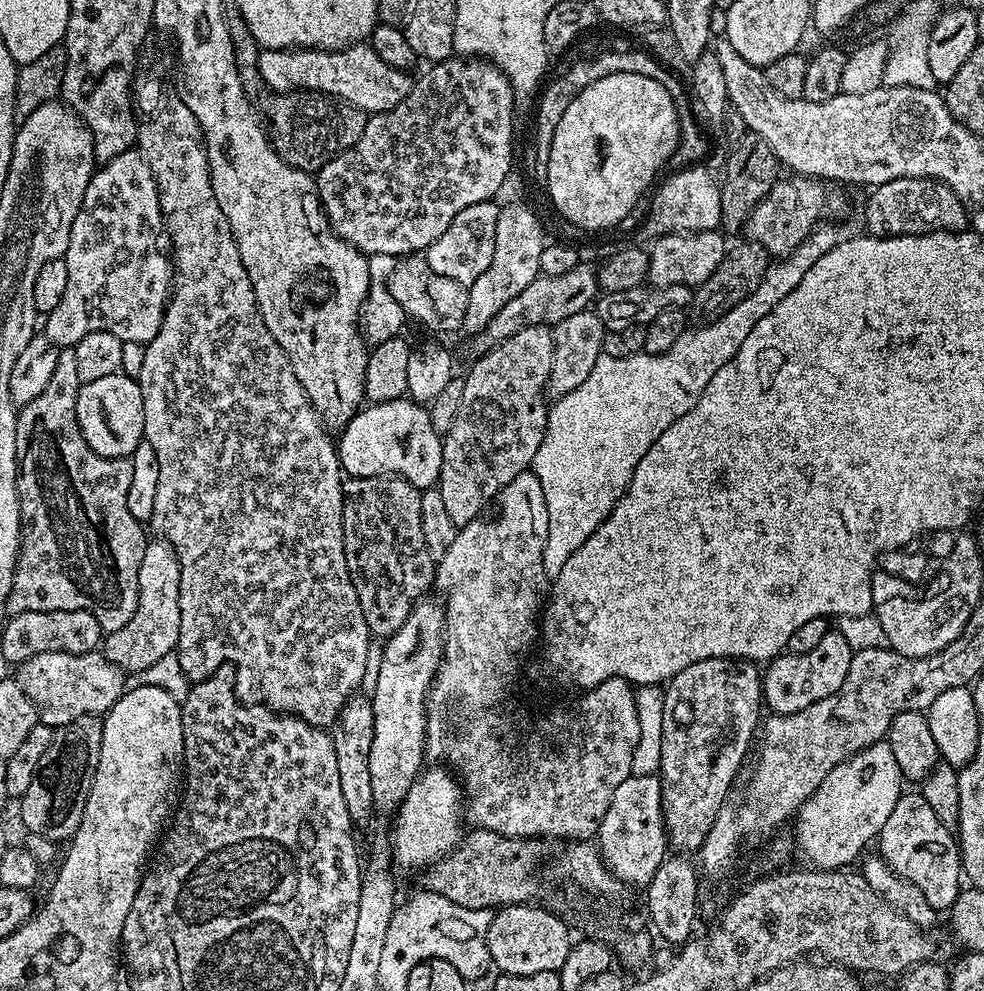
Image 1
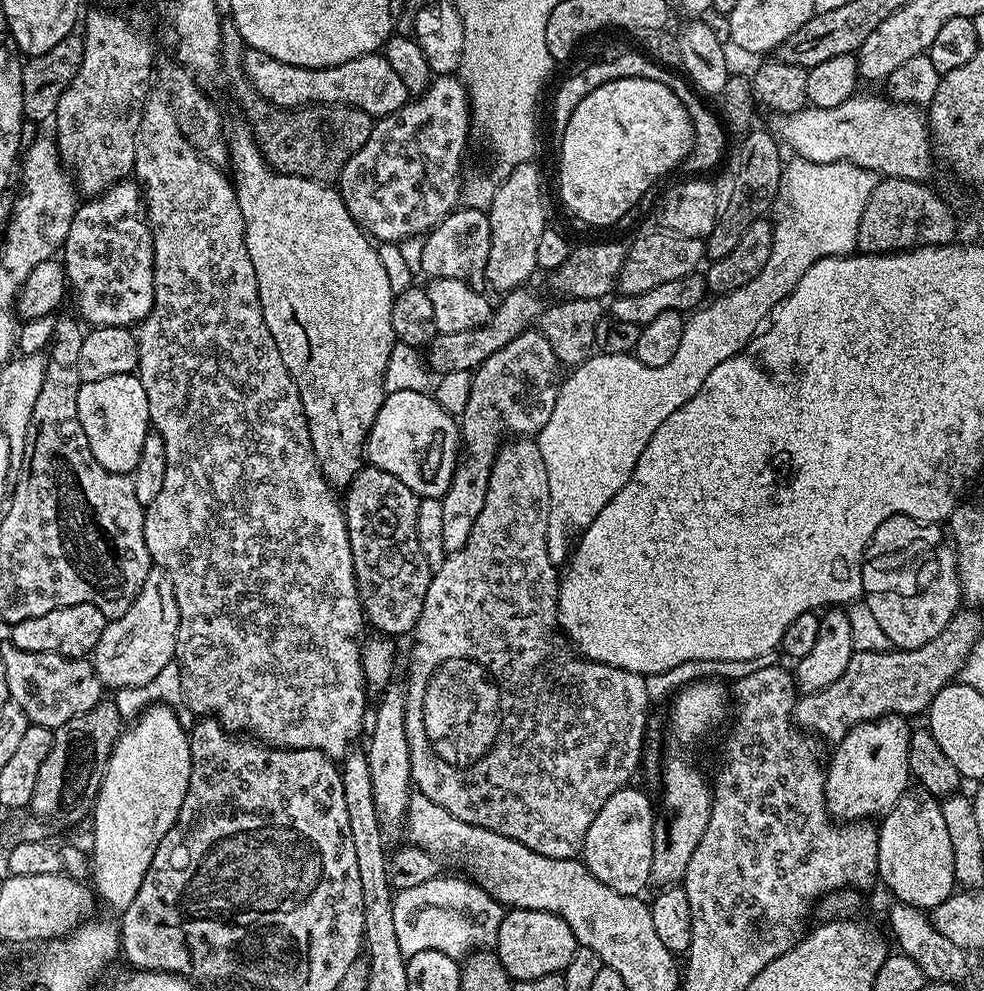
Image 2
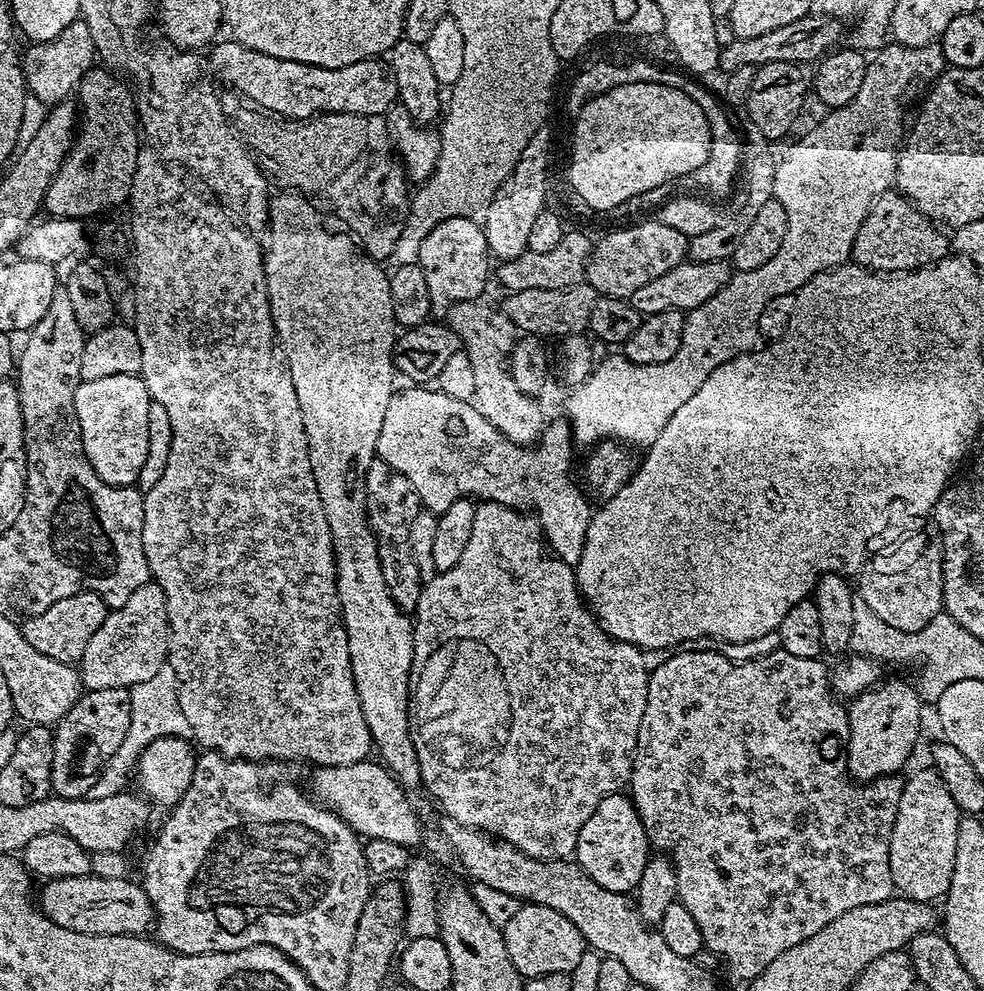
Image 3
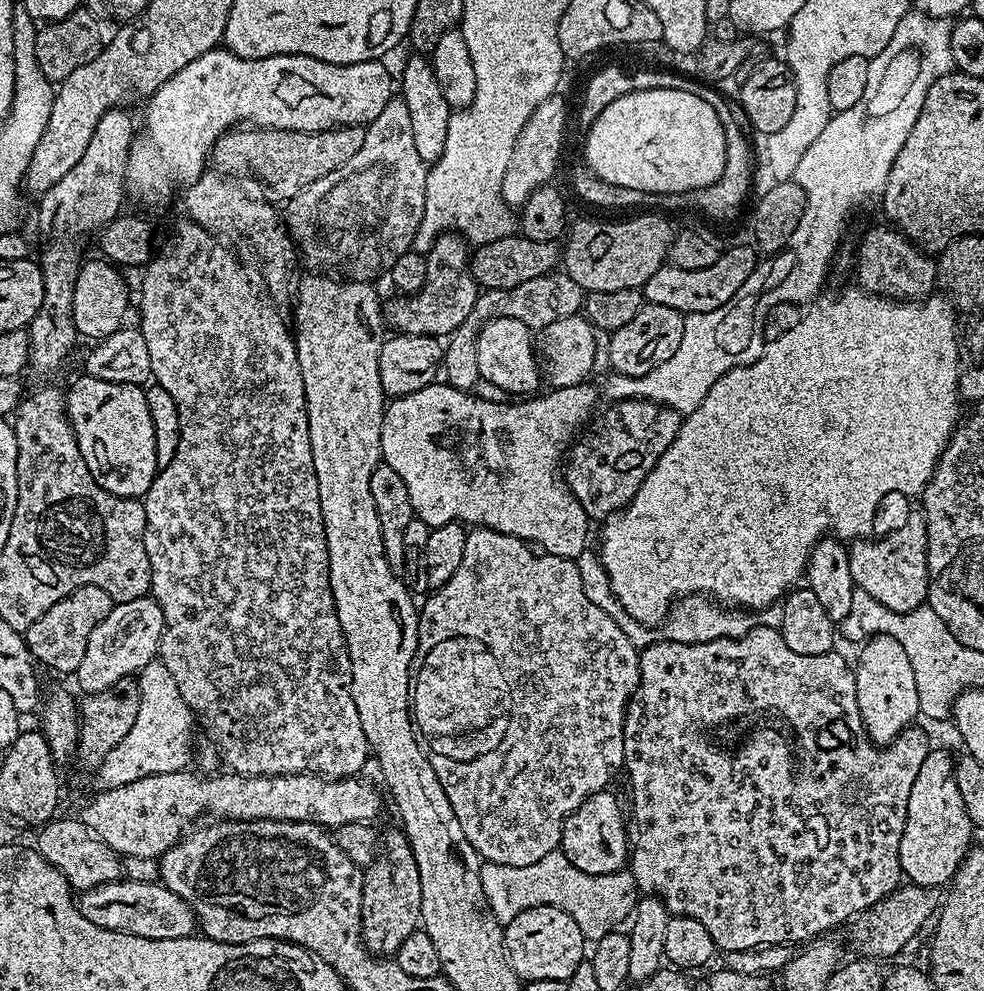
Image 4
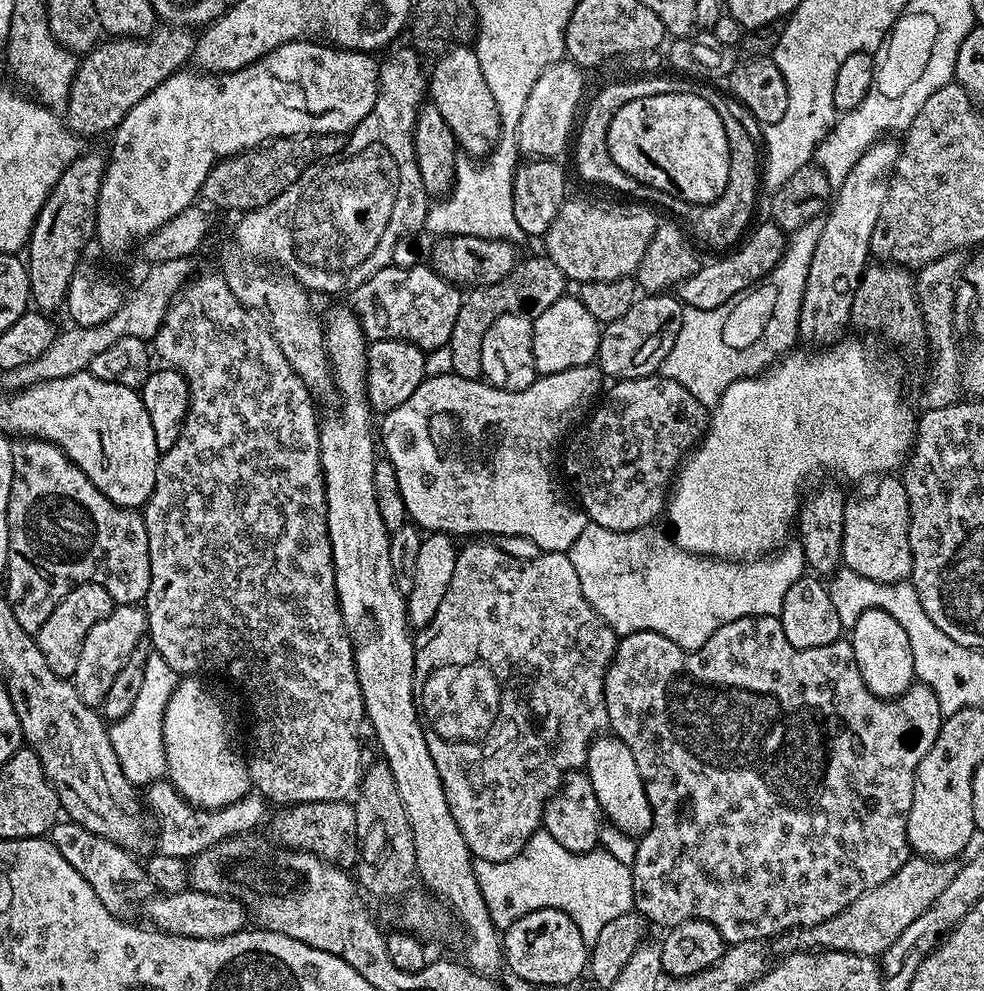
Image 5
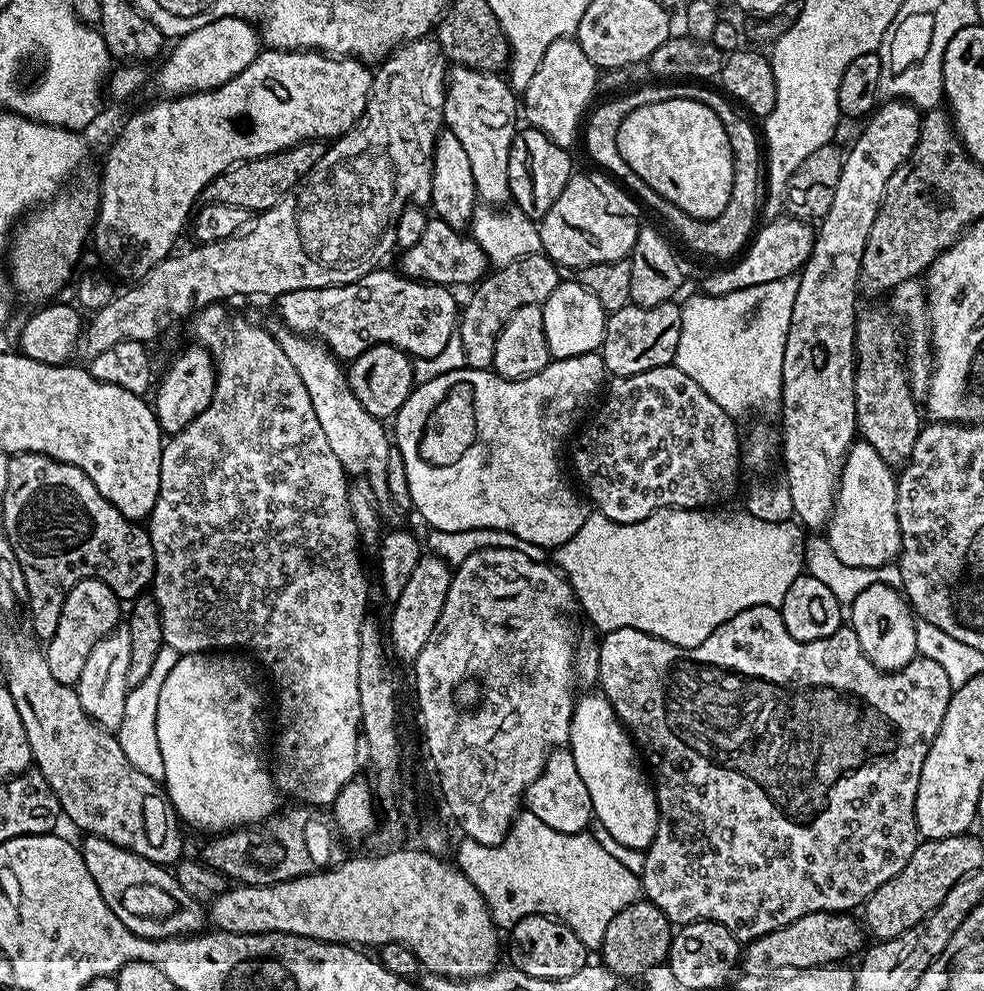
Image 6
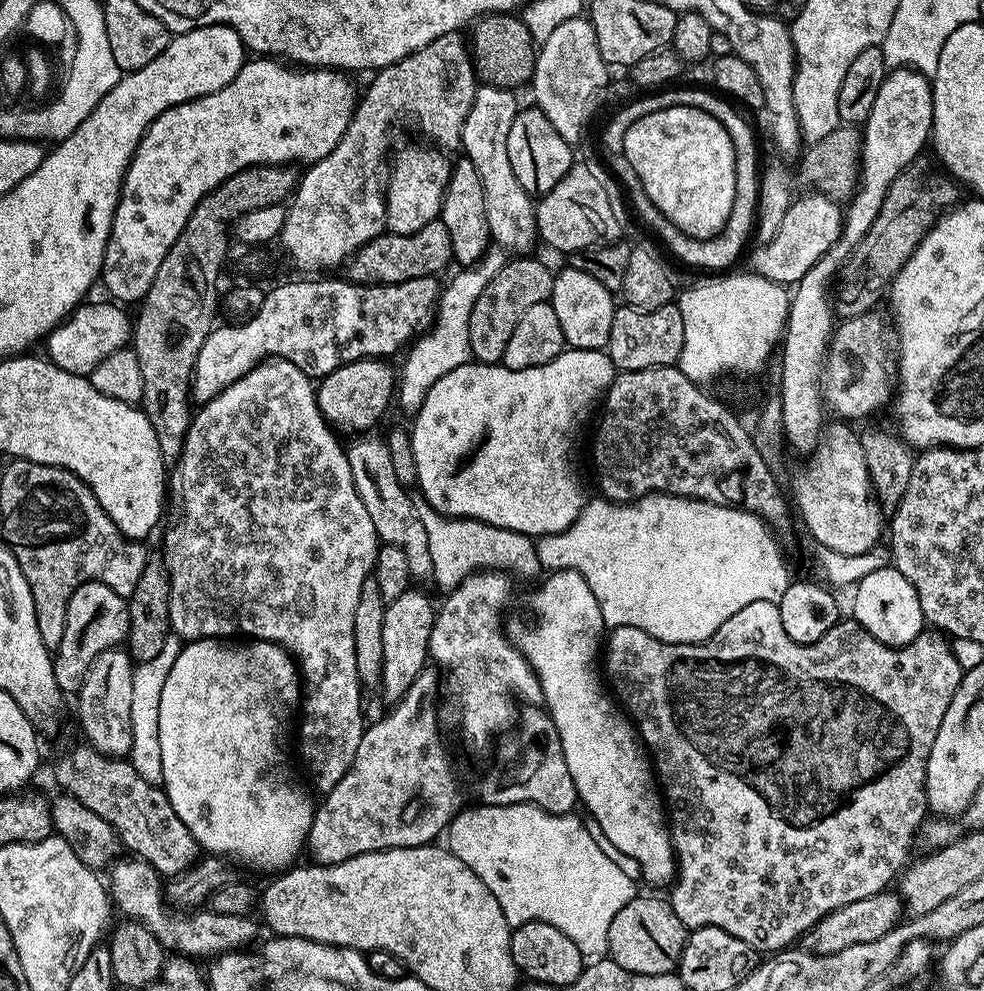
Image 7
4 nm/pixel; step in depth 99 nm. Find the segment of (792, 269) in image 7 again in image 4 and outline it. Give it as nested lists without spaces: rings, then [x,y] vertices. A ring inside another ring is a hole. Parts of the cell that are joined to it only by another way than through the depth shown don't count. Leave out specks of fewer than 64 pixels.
[[[736,244],[733,248],[725,247],[718,262],[702,266],[702,270],[682,270],[665,262],[661,268],[654,270],[654,274],[650,274],[650,278],[646,278],[642,295],[647,303],[670,306],[670,310],[678,310],[681,314],[718,310],[718,306],[726,306],[726,302],[730,302],[730,298],[738,294],[742,282],[750,278],[757,263],[757,249],[752,246],[747,248],[744,244]]]

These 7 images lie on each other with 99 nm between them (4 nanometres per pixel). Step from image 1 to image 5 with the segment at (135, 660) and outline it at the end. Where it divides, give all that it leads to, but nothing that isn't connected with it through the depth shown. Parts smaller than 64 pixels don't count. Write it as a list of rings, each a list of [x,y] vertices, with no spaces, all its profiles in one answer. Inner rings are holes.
[[[116,604],[112,612],[86,634],[86,642],[82,646],[82,655],[78,658],[78,670],[70,677],[78,690],[78,698],[90,707],[99,709],[106,698],[106,690],[110,690],[110,682],[122,670],[126,658],[145,639],[148,630],[148,617],[144,615],[143,607],[134,604]]]

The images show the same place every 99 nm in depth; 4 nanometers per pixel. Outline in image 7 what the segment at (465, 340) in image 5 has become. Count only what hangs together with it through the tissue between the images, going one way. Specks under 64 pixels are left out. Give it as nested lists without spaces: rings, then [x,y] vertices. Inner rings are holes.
[[[520,254],[509,259],[486,286],[486,290],[478,294],[474,310],[470,310],[470,350],[479,363],[501,363],[506,342],[510,342],[510,334],[514,334],[514,326],[518,326],[518,318],[522,318],[522,314],[530,310],[530,306],[551,301],[553,269],[548,269],[534,257],[532,254]]]

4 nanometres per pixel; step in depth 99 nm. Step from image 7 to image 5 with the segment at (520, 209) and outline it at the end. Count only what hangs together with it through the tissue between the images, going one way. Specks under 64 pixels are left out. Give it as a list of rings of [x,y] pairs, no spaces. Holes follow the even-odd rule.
[[[452,46],[433,68],[426,80],[426,92],[431,103],[442,110],[442,118],[454,130],[454,138],[469,157],[484,158],[496,147],[500,133],[500,111],[490,94],[490,86],[482,76],[482,66],[478,66],[476,49],[472,46]]]

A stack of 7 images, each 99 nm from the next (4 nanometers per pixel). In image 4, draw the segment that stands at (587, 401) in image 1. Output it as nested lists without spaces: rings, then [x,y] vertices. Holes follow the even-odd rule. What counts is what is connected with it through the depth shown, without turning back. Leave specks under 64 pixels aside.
[[[919,10],[909,11],[908,15],[898,22],[898,30],[894,30],[894,38],[886,46],[886,50],[875,53],[869,59],[870,75],[866,77],[866,91],[862,99],[850,110],[842,110],[833,114],[830,122],[826,122],[826,130],[818,134],[814,142],[810,142],[806,154],[798,161],[798,170],[794,170],[792,179],[806,194],[806,208],[794,234],[790,234],[790,242],[781,252],[775,253],[771,259],[764,258],[757,263],[755,270],[742,282],[738,294],[726,302],[726,306],[718,306],[718,310],[709,312],[689,312],[684,316],[682,342],[678,342],[678,350],[662,366],[654,366],[650,374],[645,376],[609,375],[608,385],[602,388],[609,401],[618,400],[652,400],[672,408],[675,412],[687,414],[695,410],[706,398],[710,386],[722,374],[738,366],[753,364],[764,352],[766,335],[764,336],[764,319],[771,314],[772,308],[779,304],[800,304],[811,302],[821,295],[824,275],[832,264],[832,255],[836,252],[836,243],[852,216],[852,211],[859,204],[867,202],[871,196],[879,197],[883,193],[890,170],[894,166],[894,158],[898,158],[898,150],[910,138],[910,130],[914,130],[914,122],[918,122],[918,114],[922,110],[922,102],[926,102],[926,94],[938,78],[953,71],[950,38],[952,24],[942,16],[926,16]]]

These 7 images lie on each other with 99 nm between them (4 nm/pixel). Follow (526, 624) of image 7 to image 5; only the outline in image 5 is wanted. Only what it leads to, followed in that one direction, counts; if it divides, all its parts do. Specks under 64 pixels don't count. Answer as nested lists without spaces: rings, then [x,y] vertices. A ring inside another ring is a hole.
[[[615,734],[597,736],[588,748],[586,771],[590,786],[594,786],[603,819],[607,823],[609,820],[618,831],[628,836],[645,836],[652,825],[652,811],[646,798],[644,779],[642,774],[638,774],[638,766],[634,763],[634,754],[630,754],[625,744]]]

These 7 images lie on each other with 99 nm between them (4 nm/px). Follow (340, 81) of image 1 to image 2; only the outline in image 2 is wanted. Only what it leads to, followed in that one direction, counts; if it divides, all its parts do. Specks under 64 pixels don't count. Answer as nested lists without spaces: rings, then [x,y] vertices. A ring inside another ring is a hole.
[[[245,47],[244,72],[258,94],[279,108],[298,108],[305,104],[350,104],[373,118],[379,118],[398,110],[410,99],[406,86],[402,86],[402,78],[394,74],[390,62],[382,54],[359,56],[329,68],[299,68],[278,62],[278,58],[262,54],[262,50]]]

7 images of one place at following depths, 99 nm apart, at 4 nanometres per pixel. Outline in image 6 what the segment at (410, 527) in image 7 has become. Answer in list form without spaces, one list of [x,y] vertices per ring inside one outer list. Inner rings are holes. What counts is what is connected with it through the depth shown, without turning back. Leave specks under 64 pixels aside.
[[[279,322],[273,324],[274,326],[271,325],[270,328],[272,337],[276,339],[278,346],[282,346],[282,354],[286,354],[286,358],[290,358],[290,366],[294,366],[294,370],[298,370],[298,378],[302,378],[302,386],[306,386],[306,394],[310,394],[314,415],[318,417],[318,423],[322,425],[326,439],[330,442],[330,450],[334,450],[334,455],[338,458],[338,462],[342,462],[345,470],[361,468],[365,478],[368,479],[366,487],[372,493],[373,501],[380,506],[383,506],[384,503],[387,505],[390,500],[387,490],[387,456],[390,447],[390,432],[389,429],[388,432],[384,429],[386,427],[385,421],[379,420],[377,416],[371,416],[362,406],[362,402],[358,402],[358,398],[354,398],[341,361],[333,356],[328,347],[311,336],[302,336],[299,332],[291,332],[285,324]]]

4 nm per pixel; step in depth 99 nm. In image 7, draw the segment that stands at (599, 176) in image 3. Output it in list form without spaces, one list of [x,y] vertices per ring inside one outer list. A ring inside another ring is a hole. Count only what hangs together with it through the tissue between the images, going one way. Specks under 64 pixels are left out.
[[[670,106],[658,110],[654,114],[648,114],[645,117],[638,118],[632,126],[625,132],[624,156],[628,159],[628,164],[634,170],[634,174],[642,182],[642,186],[649,196],[649,200],[661,211],[669,222],[673,223],[678,230],[684,231],[691,238],[711,240],[719,237],[720,231],[729,227],[732,218],[732,207],[734,206],[734,194],[736,193],[736,148],[730,142],[730,134],[710,114],[706,114],[701,108],[691,108],[690,106]]]

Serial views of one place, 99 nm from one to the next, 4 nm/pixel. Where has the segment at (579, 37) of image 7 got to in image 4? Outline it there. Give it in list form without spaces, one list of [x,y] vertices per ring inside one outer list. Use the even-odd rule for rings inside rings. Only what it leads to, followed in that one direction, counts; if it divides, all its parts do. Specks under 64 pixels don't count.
[[[550,96],[538,105],[514,142],[510,166],[506,166],[506,174],[502,178],[502,198],[509,206],[523,204],[535,188],[541,188],[553,179],[551,176],[560,164],[560,151],[564,148],[564,127],[568,124],[568,108],[562,96]]]

